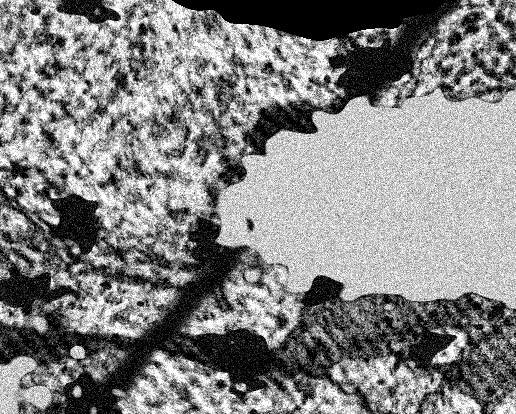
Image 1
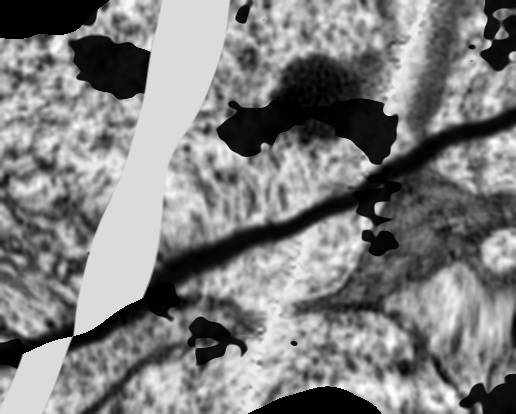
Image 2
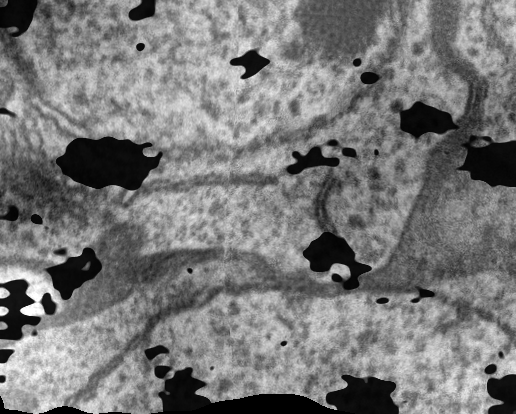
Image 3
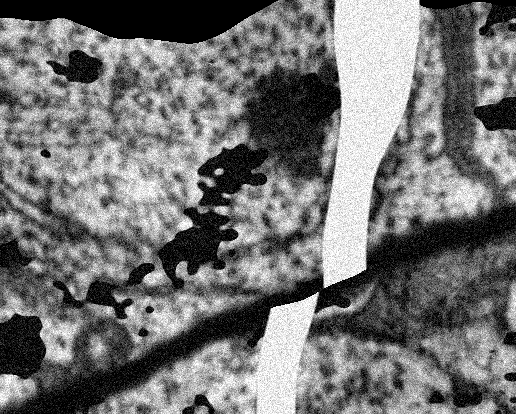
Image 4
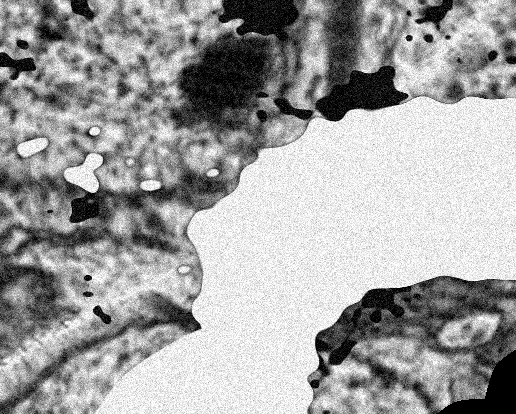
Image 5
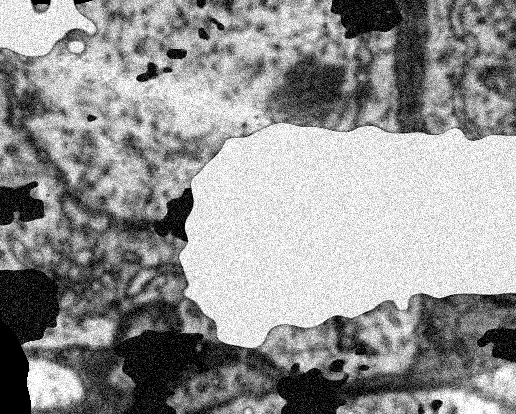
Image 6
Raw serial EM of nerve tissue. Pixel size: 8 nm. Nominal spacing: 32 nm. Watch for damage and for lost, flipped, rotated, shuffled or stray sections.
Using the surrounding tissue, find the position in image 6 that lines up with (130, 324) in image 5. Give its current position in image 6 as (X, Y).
(238, 389)

